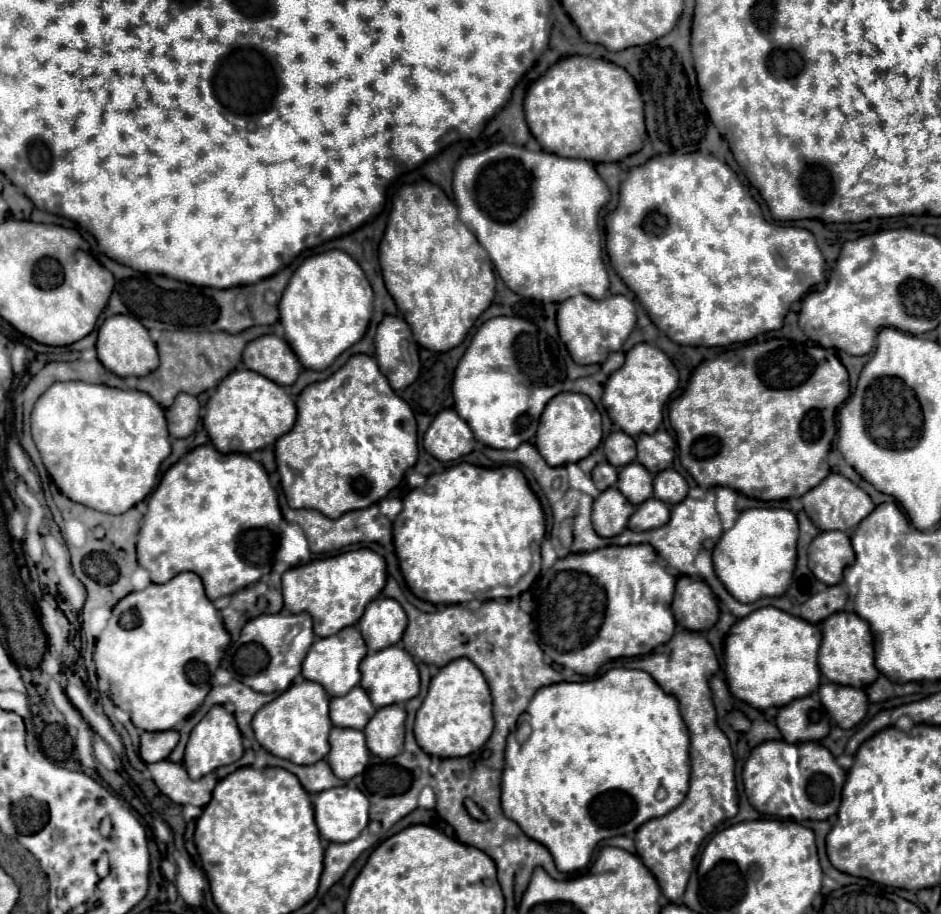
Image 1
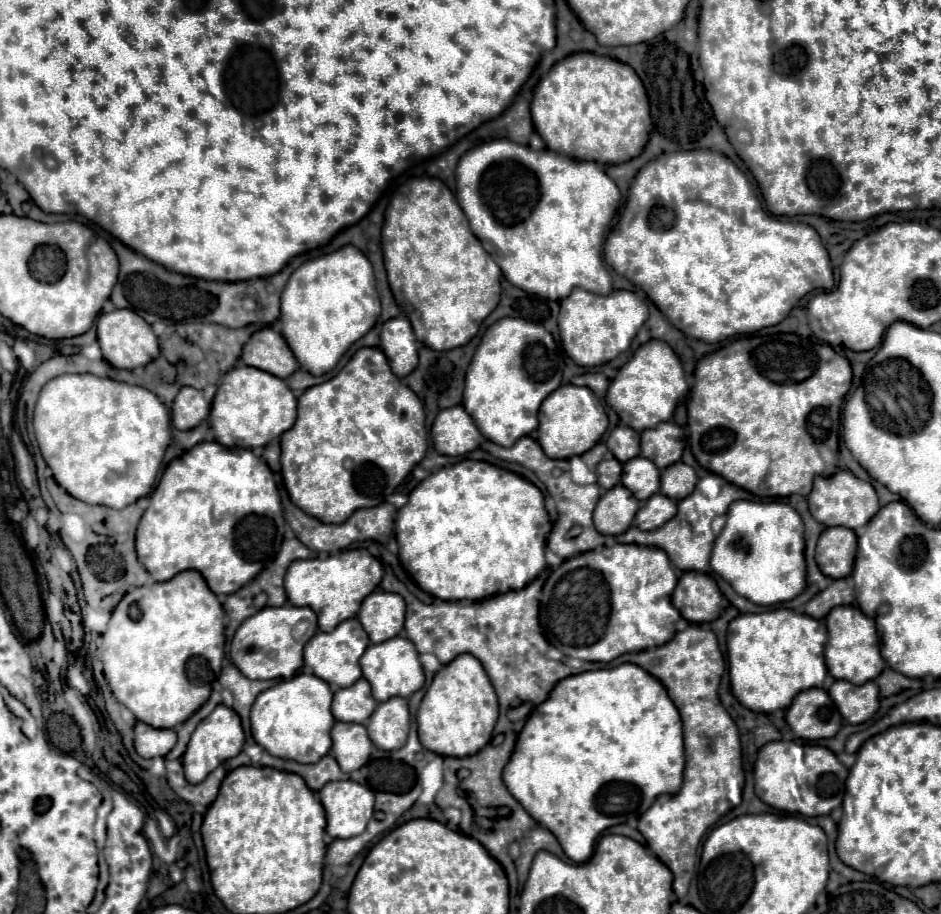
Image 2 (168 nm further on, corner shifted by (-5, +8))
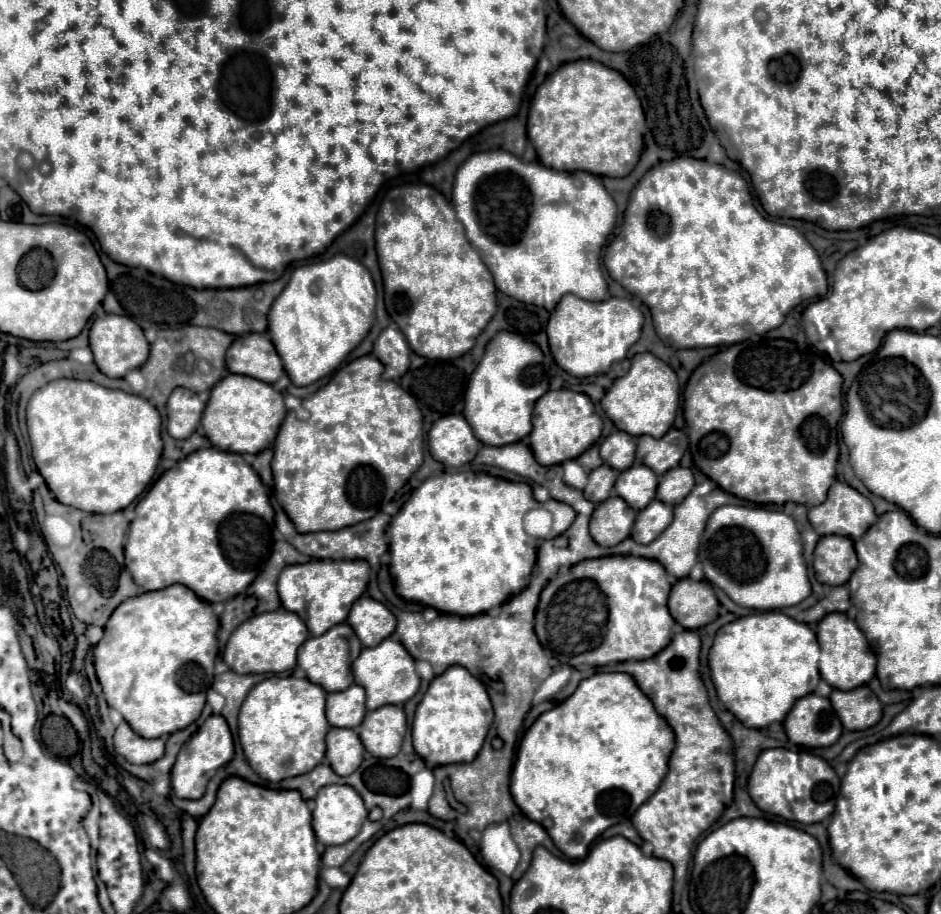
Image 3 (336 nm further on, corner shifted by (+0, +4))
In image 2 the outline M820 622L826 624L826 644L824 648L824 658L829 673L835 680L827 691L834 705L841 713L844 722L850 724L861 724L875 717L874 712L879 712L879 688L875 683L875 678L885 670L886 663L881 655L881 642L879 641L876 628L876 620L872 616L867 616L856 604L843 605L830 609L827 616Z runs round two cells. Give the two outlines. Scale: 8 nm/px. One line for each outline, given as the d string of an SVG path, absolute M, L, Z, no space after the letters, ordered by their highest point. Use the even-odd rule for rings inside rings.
M856 604L830 609L820 622L826 624L826 644L824 658L829 673L836 680L846 680L861 685L875 678L885 670L886 663L881 655L881 642L876 628L876 620L867 616Z
M835 680L827 691L834 705L841 713L844 722L850 724L861 724L875 717L874 712L879 712L879 688L875 681L867 681L865 684L851 684L846 680Z

